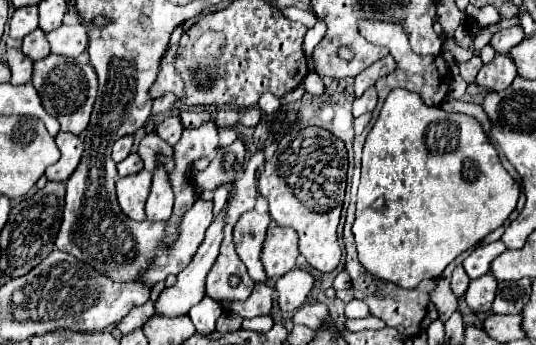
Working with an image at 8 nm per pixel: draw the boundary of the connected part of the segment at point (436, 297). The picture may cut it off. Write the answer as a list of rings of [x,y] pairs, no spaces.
[[[475,247],[468,249],[451,262],[442,275],[436,279],[435,291],[431,293],[431,301],[437,307],[438,318],[445,323],[447,319],[457,310],[458,299],[451,290],[451,276],[458,264],[462,262],[475,250]]]

